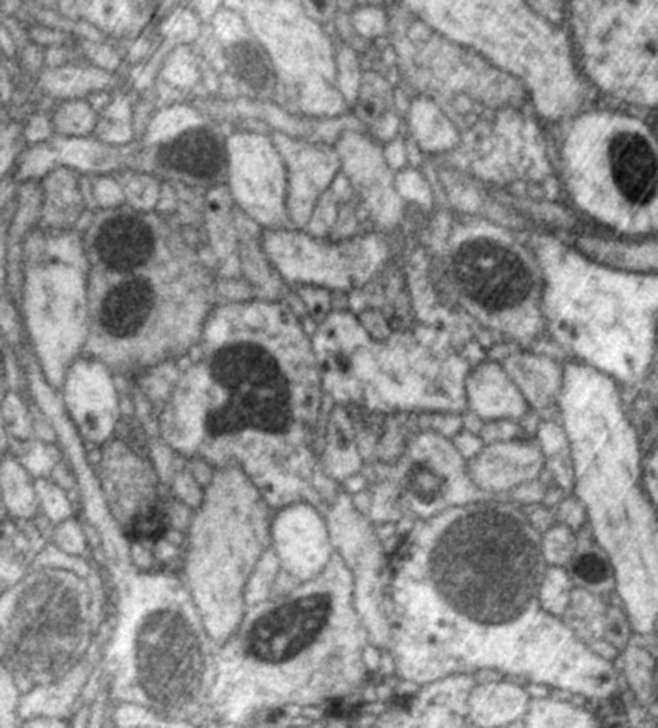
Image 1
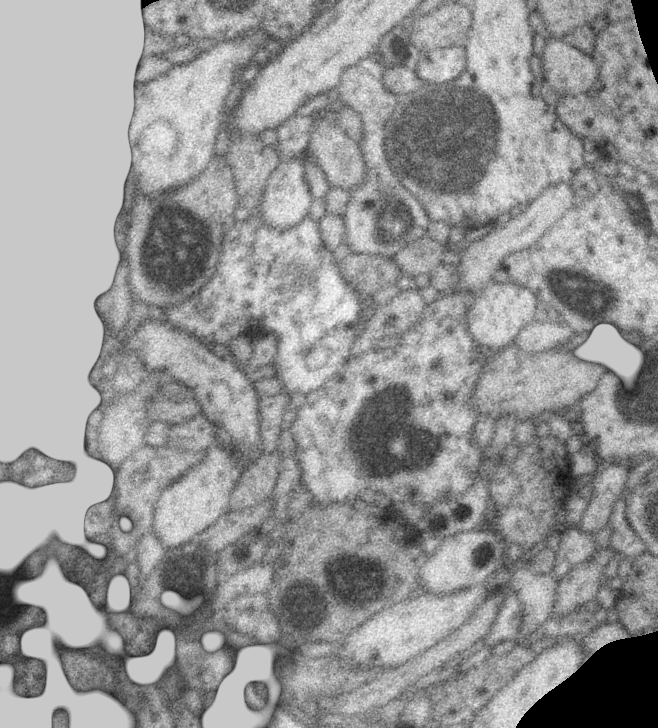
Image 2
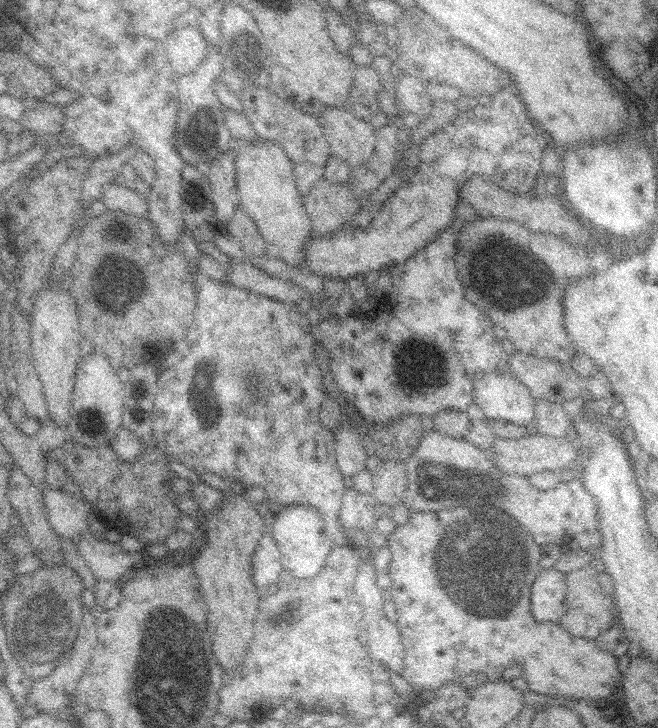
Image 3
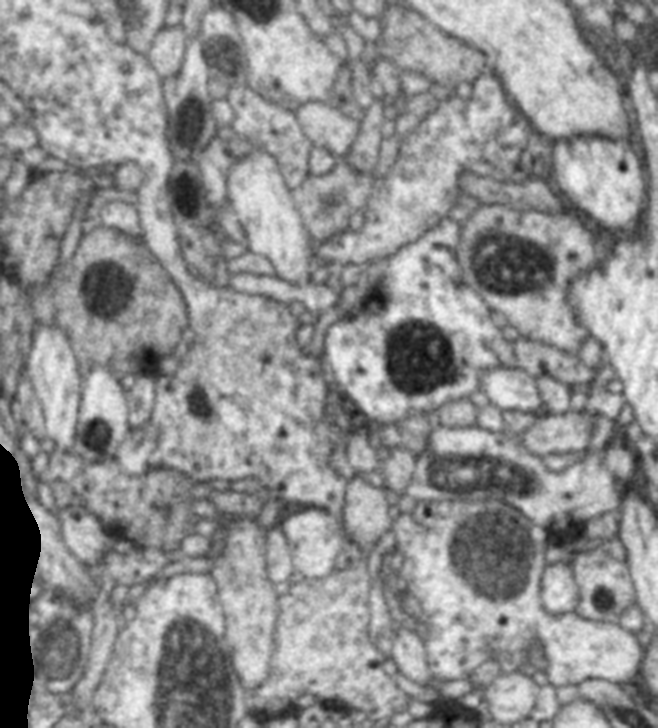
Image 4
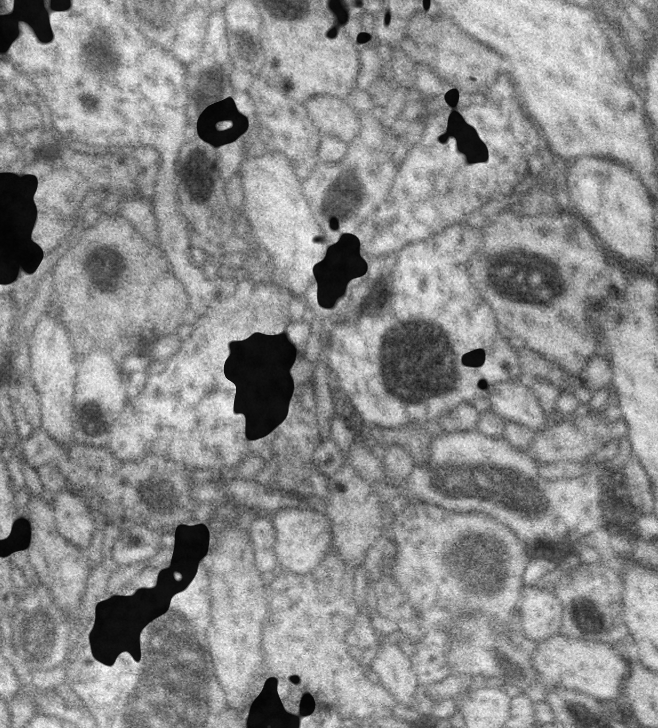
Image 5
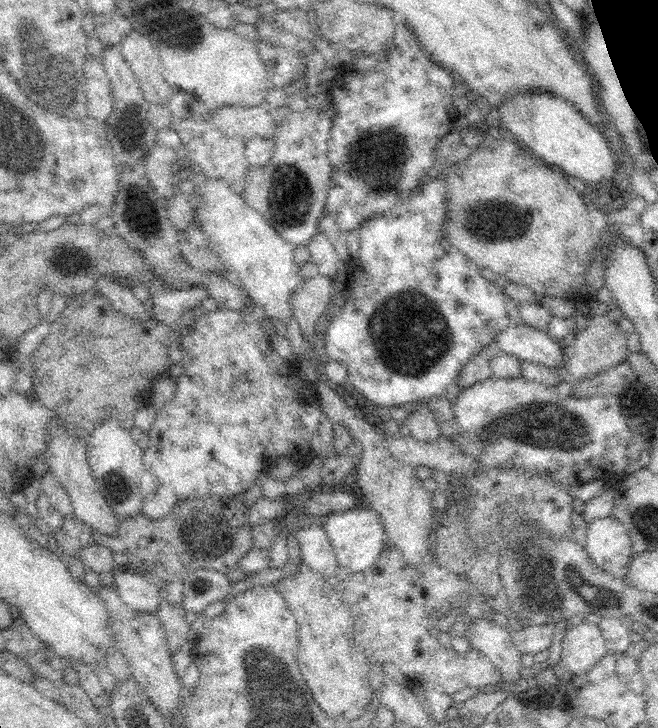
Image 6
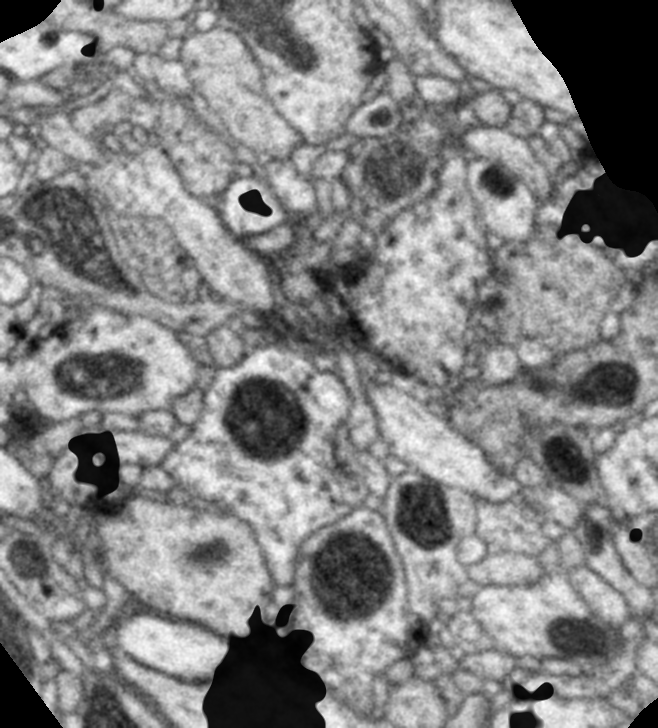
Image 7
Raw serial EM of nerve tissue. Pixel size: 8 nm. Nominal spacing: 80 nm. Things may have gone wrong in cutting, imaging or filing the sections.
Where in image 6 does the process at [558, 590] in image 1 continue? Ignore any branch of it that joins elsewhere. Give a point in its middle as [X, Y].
[609, 544]

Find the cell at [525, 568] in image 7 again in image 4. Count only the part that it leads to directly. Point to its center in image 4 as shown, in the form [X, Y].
[326, 128]

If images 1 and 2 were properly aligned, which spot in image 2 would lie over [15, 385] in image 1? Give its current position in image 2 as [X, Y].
[481, 640]

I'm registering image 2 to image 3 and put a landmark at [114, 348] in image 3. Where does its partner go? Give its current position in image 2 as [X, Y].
[406, 566]

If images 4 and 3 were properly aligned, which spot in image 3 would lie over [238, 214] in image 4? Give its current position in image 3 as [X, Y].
[248, 209]

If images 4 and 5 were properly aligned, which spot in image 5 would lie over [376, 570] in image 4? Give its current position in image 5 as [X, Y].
[363, 573]

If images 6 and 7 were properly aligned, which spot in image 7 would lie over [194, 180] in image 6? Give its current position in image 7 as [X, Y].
[515, 497]

